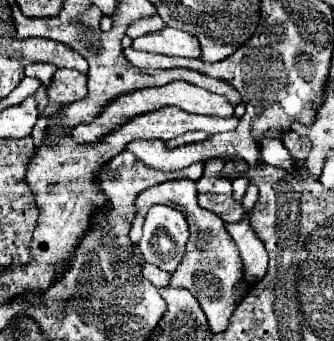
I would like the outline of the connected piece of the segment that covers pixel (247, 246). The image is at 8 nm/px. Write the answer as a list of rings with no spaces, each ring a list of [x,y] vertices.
[[[248,215],[240,223],[225,223],[225,227],[238,247],[242,267],[244,267],[244,279],[248,283],[260,281],[268,267],[268,255],[266,255],[264,243],[250,229]]]

